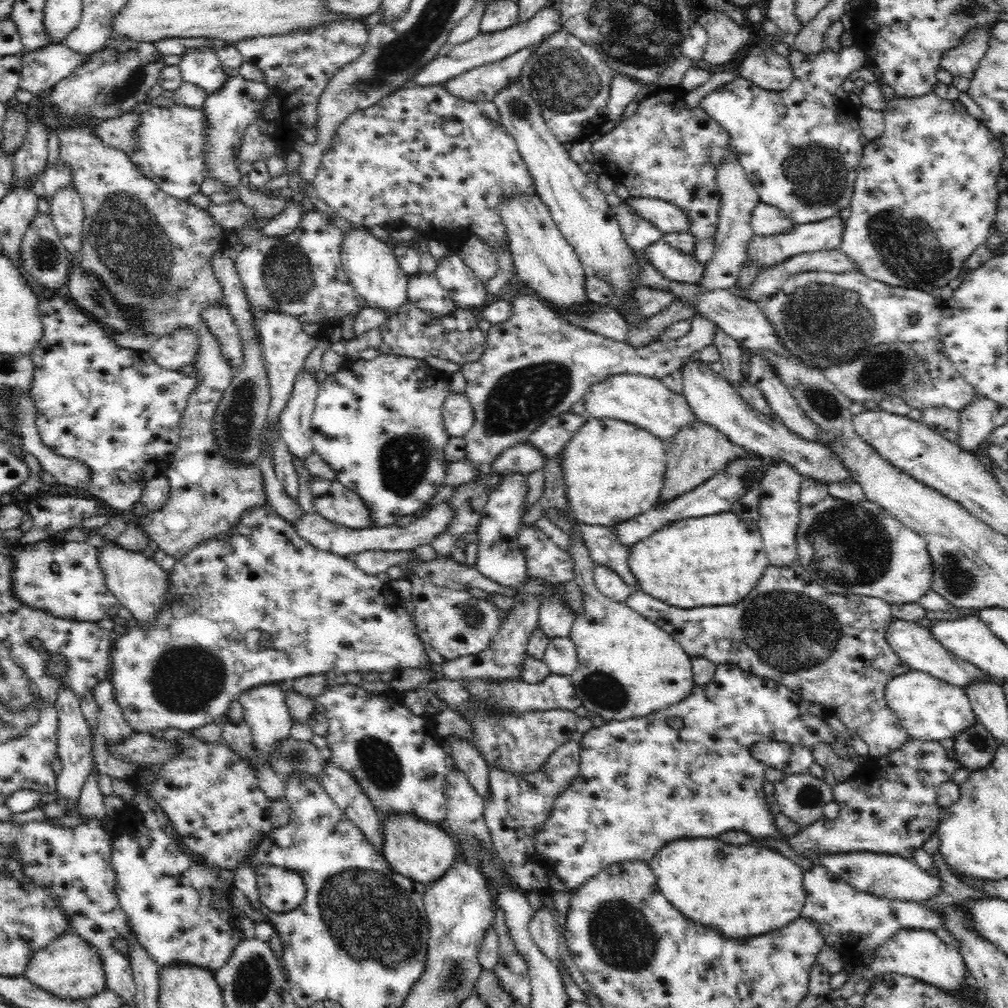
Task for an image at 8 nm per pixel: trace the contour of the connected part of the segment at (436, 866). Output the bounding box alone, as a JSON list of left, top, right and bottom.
[383,815,456,885]

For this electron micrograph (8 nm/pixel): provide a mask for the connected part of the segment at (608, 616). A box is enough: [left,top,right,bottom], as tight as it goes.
[569,538,695,721]

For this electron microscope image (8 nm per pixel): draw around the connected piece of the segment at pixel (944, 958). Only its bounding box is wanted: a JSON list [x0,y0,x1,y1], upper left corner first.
[862,928,966,993]

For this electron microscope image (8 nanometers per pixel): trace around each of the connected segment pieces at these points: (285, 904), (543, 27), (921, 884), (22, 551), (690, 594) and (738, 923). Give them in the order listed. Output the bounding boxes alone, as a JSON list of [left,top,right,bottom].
[[257,867,306,914],[411,5,562,86],[817,852,941,903],[10,541,123,623],[626,512,769,609],[649,838,805,939]]

